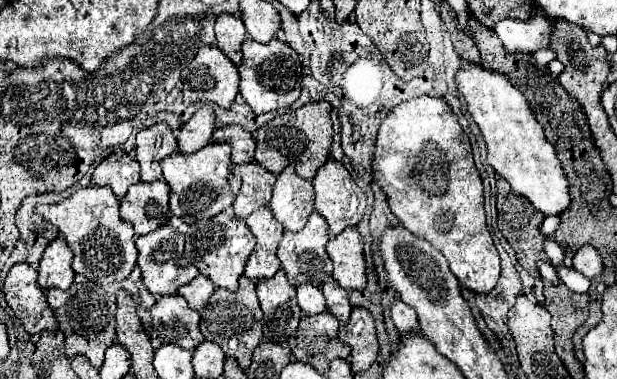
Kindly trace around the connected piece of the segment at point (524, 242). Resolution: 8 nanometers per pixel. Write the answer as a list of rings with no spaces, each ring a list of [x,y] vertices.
[[[498,177],[498,195],[496,195],[496,209],[498,209],[498,229],[500,233],[506,237],[506,241],[510,243],[510,247],[514,249],[516,257],[518,257],[518,263],[532,275],[532,277],[538,277],[538,267],[536,267],[536,261],[542,259],[542,261],[548,261],[546,253],[544,253],[544,241],[546,237],[540,233],[540,223],[544,221],[544,217],[532,207],[532,203],[528,203],[528,199],[524,199],[522,195],[516,195],[508,183]]]

